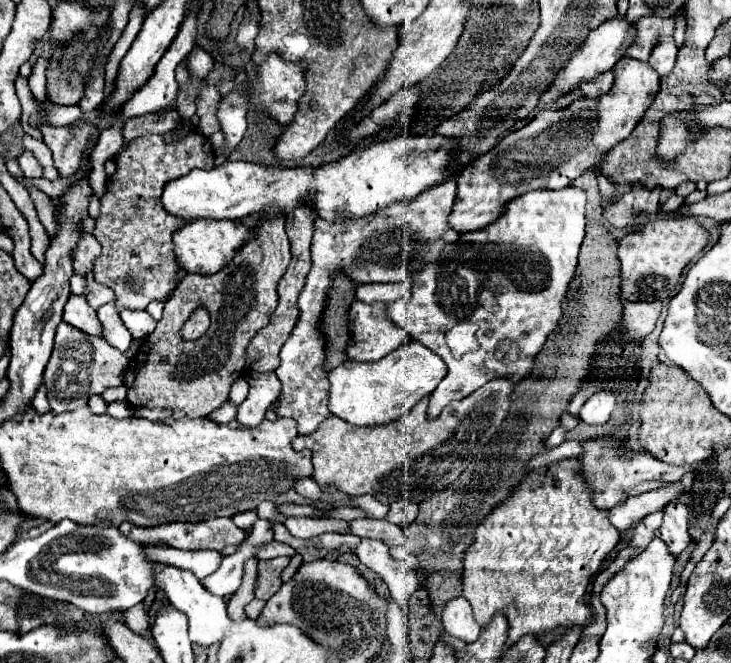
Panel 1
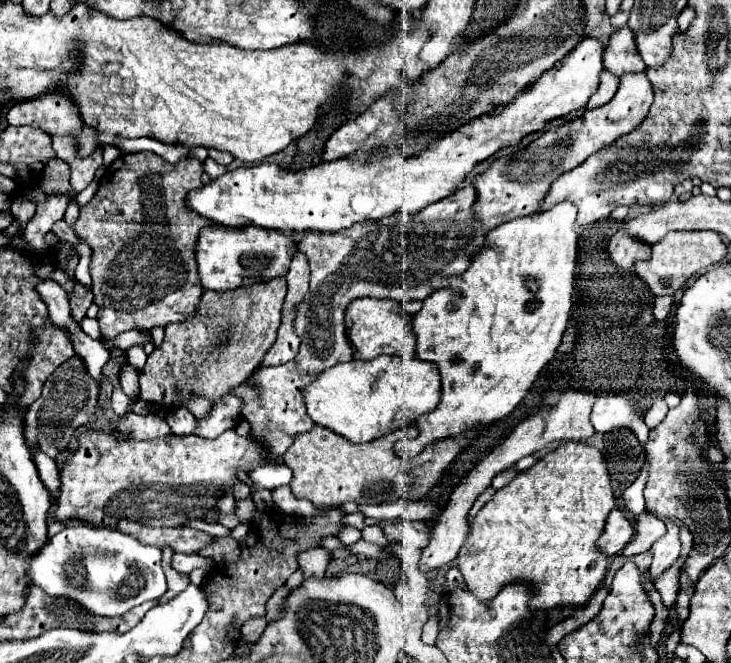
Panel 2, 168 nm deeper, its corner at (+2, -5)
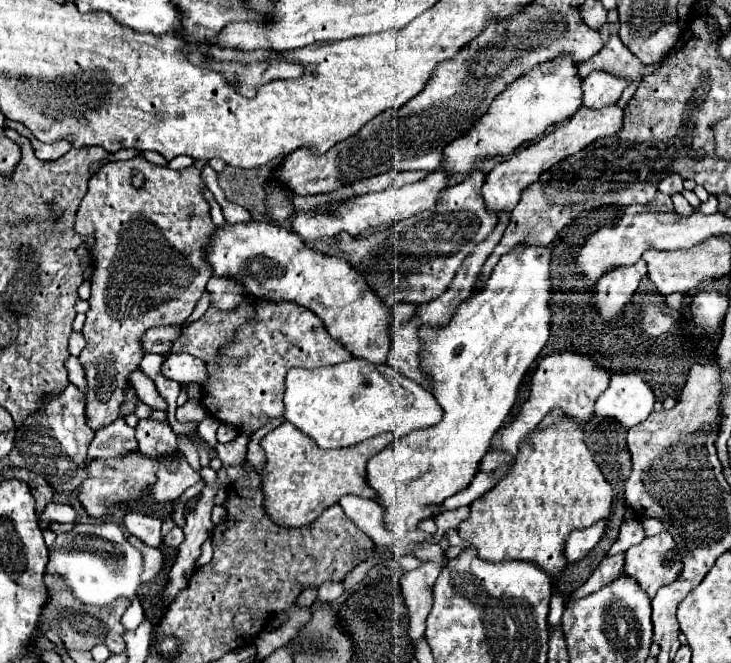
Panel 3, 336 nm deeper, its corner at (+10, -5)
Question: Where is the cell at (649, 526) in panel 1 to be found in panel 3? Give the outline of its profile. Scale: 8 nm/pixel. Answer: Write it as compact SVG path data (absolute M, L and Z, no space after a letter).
M638 519L634 521L624 521L622 527L620 527L620 533L616 537L616 541L612 543L612 547L608 549L608 555L616 555L616 553L624 553L628 551L630 547L634 547L636 543L640 543L644 539L644 529L640 525Z

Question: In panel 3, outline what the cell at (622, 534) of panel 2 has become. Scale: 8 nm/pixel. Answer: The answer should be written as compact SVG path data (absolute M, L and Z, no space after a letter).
M598 521L598 523L590 525L588 529L574 529L568 535L568 541L566 541L566 547L564 547L564 557L568 557L570 563L586 557L588 551L592 551L594 545L602 539L604 529L606 529L604 521Z

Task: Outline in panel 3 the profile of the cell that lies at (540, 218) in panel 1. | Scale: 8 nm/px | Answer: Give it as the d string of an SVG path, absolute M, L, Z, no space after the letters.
M518 245L512 253L498 261L492 277L486 281L486 287L472 293L472 297L458 307L454 319L446 327L420 327L418 333L424 341L420 355L422 369L432 375L434 397L444 409L444 417L434 427L412 431L410 435L394 441L366 465L368 487L376 491L376 499L384 505L384 525L394 535L396 543L402 543L404 535L418 529L424 519L436 517L436 507L442 507L448 497L470 487L478 473L480 459L490 449L492 437L504 425L504 419L514 407L518 387L528 367L536 361L550 337L550 253L552 247Z

